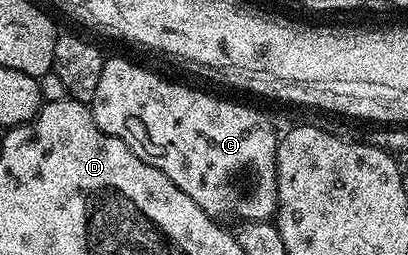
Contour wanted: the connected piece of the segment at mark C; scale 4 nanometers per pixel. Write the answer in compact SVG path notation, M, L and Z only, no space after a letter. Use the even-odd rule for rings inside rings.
M110 58L103 62L96 97L89 108L105 135L124 141L140 161L160 169L160 173L188 193L204 213L219 221L238 219L242 223L261 223L277 212L276 153L280 135L277 130L274 132L274 123L264 112L230 99L217 99L206 91L197 91L170 79L161 79L156 72L137 67L126 59Z

